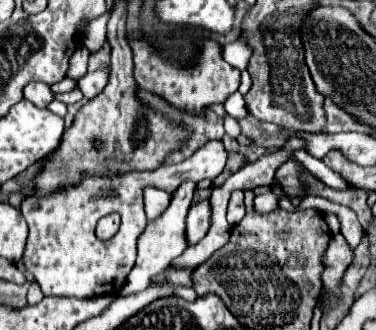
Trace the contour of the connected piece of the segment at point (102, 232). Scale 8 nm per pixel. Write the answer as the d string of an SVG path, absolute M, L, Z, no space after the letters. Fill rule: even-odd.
M116 212L102 217L96 226L96 235L99 239L110 239L116 235L121 223L120 215Z

